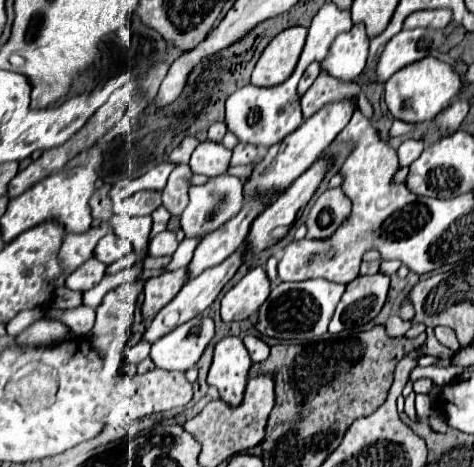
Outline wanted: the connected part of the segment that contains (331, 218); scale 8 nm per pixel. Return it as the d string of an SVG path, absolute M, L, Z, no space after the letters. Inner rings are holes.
M327 189L313 205L307 219L309 239L327 239L351 215L351 201L341 189Z

